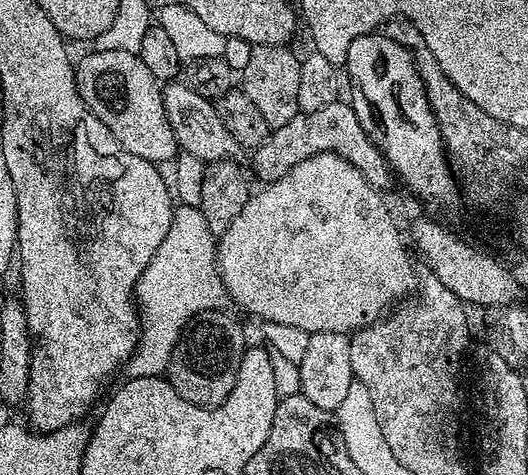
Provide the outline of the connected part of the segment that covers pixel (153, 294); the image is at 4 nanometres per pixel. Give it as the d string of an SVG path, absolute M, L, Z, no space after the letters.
M180 204L172 212L169 231L165 239L161 239L157 255L149 259L149 267L145 267L139 277L139 284L135 287L135 304L141 328L139 342L125 366L127 377L162 369L179 326L186 327L201 311L228 308L227 288L223 286L217 266L217 237L199 206Z

